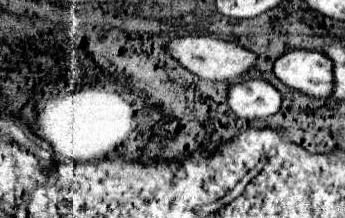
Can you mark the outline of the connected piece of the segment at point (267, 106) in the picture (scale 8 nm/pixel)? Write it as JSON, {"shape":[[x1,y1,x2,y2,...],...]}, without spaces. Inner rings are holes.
{"shape":[[249,79,229,87,227,103,237,117,245,121,255,121,279,113,281,95,271,83]]}

